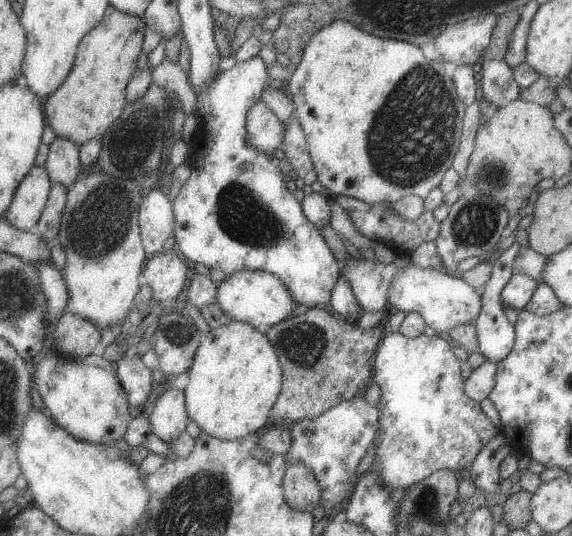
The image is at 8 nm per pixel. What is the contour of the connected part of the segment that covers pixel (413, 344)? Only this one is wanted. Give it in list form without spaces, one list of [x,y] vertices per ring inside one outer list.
[[[382,324],[381,341],[372,359],[373,381],[377,383],[381,394],[376,404],[379,425],[371,467],[377,469],[381,485],[387,485],[389,489],[403,490],[437,470],[449,470],[459,478],[460,471],[469,471],[481,447],[499,431],[481,411],[479,403],[465,395],[464,380],[459,373],[460,361],[453,355],[451,344],[446,336],[428,337],[421,334],[408,338],[398,331],[390,331]]]

